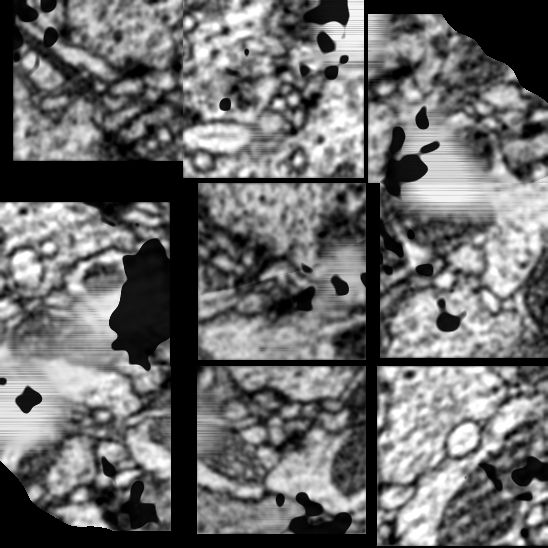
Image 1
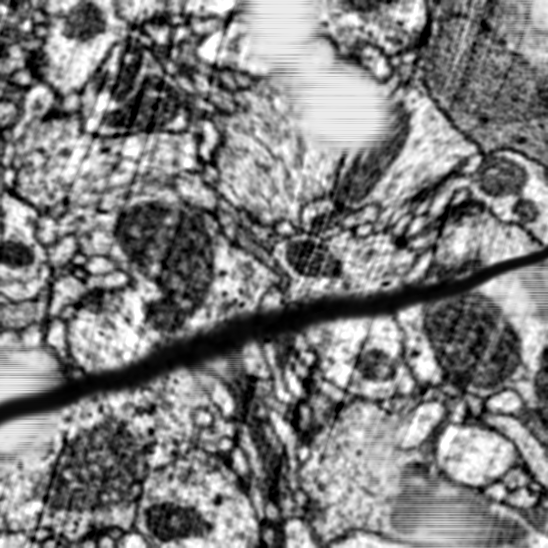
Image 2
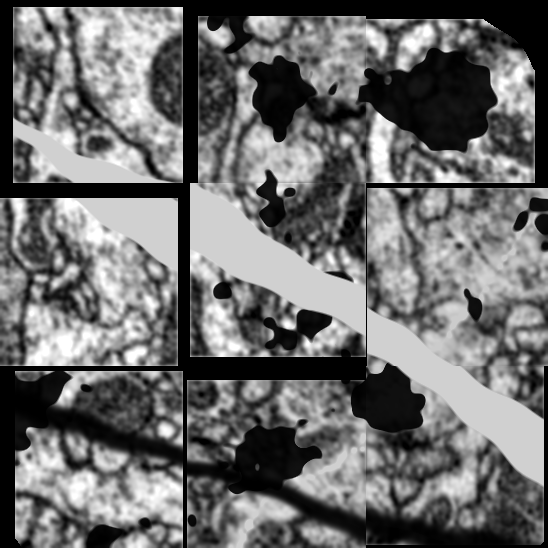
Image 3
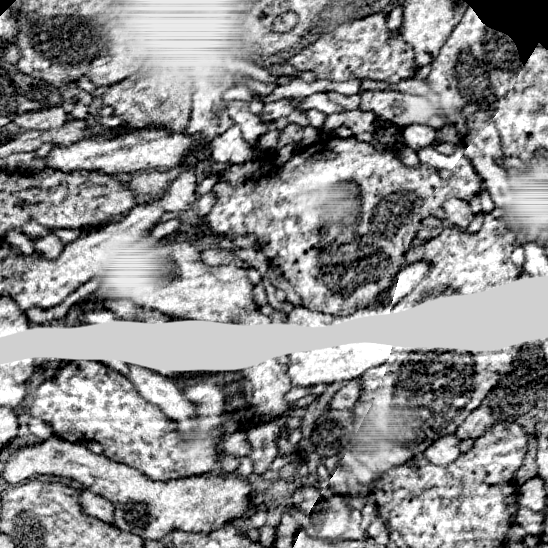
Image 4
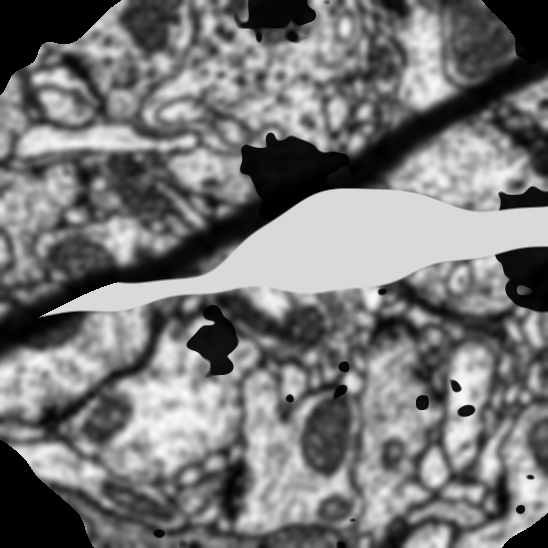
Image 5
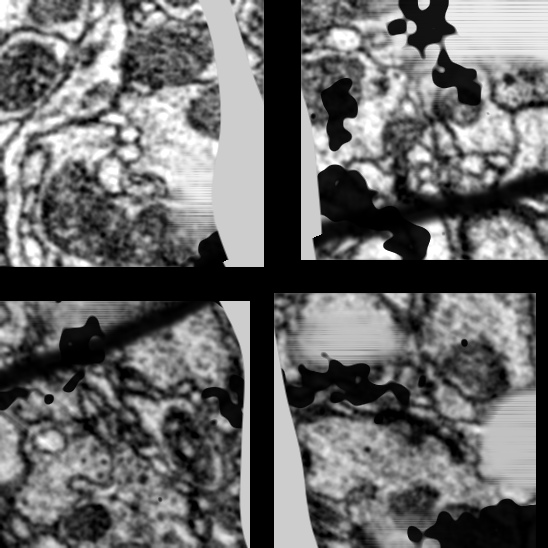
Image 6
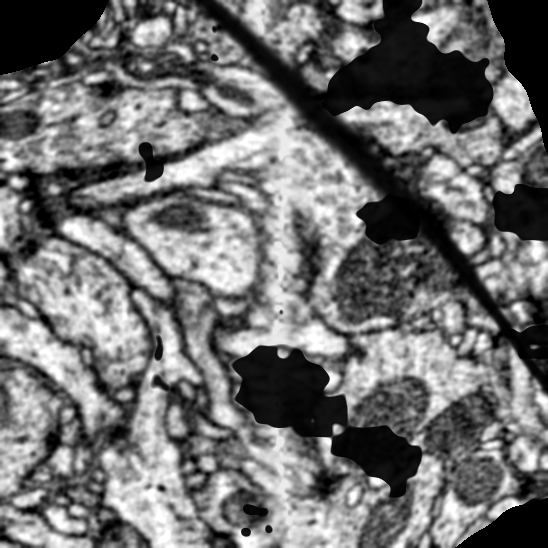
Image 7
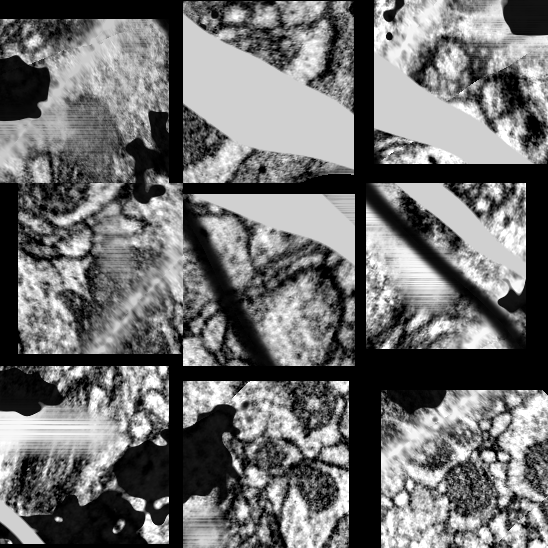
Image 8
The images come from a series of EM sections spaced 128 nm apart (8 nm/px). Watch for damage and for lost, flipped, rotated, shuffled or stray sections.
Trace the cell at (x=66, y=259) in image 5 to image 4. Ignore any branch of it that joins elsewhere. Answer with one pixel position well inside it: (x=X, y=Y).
(x=173, y=279)

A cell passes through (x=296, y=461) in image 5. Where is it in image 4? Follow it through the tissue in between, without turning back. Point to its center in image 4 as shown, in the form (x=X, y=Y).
(x=322, y=514)

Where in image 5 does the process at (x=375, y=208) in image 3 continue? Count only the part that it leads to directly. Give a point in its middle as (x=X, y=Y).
(x=234, y=180)

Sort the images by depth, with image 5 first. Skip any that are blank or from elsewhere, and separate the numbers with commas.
5, 3, 2, 1, 8, 6, 7, 4

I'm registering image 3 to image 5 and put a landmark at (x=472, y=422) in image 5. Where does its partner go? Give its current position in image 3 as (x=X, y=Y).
(x=146, y=504)

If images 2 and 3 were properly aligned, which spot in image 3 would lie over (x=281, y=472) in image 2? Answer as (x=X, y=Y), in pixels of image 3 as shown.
(x=377, y=124)

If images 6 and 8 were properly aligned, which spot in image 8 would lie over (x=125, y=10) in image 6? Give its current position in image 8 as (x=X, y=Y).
(x=496, y=441)

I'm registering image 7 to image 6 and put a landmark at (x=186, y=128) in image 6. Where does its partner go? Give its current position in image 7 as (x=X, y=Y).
(x=409, y=382)

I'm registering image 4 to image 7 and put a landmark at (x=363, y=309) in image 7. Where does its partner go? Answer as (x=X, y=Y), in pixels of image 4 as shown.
(x=346, y=286)

